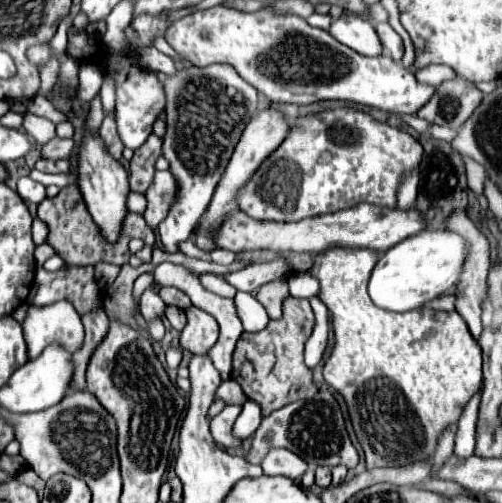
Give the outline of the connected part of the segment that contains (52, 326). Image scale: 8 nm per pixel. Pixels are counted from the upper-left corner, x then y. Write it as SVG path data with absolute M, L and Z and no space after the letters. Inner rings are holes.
M66 300L50 306L30 306L22 328L30 360L50 344L60 344L68 352L76 352L82 346L82 320Z

